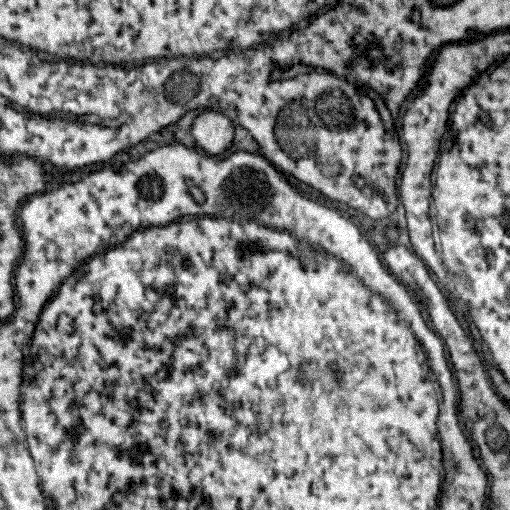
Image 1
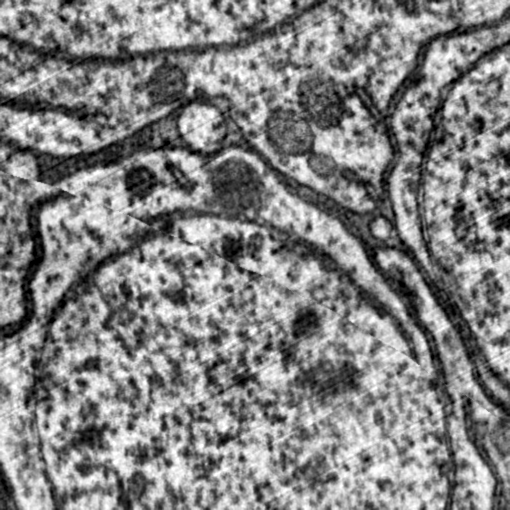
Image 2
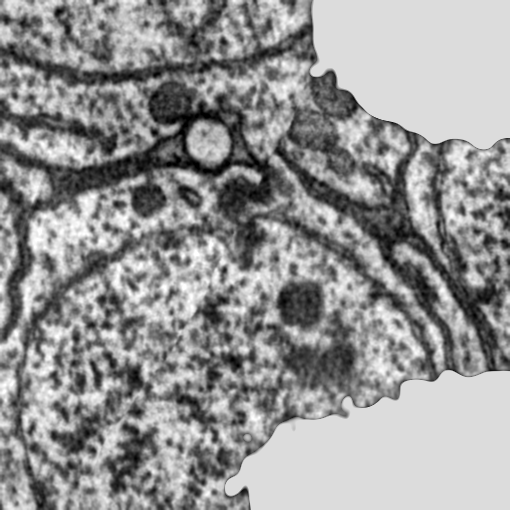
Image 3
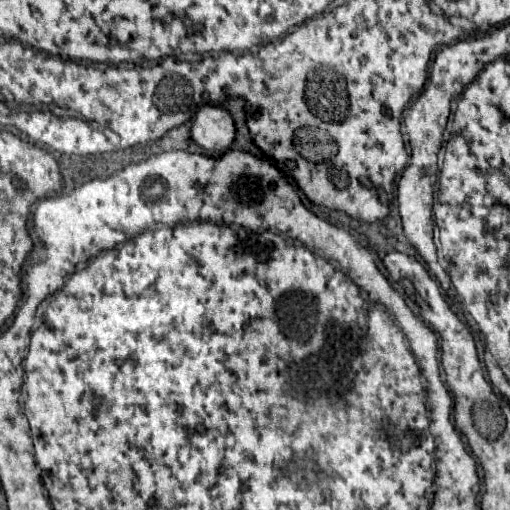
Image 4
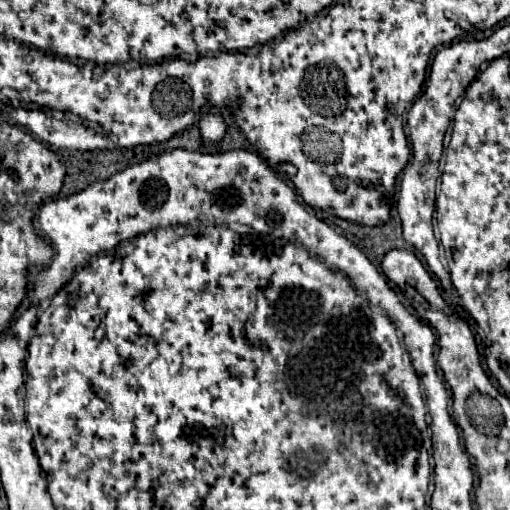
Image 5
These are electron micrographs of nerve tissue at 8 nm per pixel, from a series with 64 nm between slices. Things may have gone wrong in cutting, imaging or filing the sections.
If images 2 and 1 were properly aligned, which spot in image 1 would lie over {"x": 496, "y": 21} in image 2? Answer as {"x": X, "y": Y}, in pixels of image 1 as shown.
{"x": 507, "y": 26}

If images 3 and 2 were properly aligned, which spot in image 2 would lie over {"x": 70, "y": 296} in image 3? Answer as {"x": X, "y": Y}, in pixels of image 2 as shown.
{"x": 86, "y": 289}

